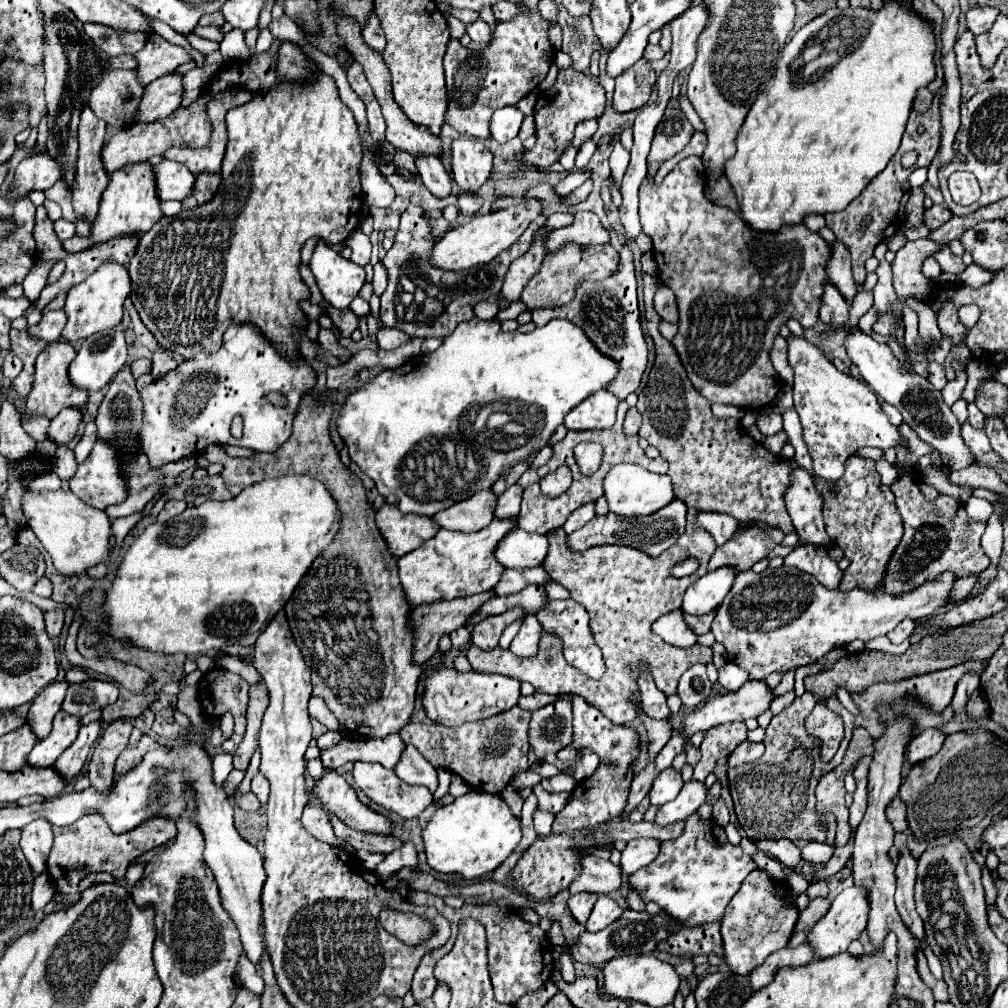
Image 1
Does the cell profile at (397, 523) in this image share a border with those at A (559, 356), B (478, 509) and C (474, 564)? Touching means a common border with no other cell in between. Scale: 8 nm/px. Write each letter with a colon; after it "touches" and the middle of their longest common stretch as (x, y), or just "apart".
A: touches (408, 512)
B: touches (435, 522)
C: touches (420, 545)

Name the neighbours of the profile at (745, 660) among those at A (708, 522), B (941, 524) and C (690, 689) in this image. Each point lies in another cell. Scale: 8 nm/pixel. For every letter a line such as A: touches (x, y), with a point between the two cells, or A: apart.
A: apart
B: touches (922, 584)
C: apart

